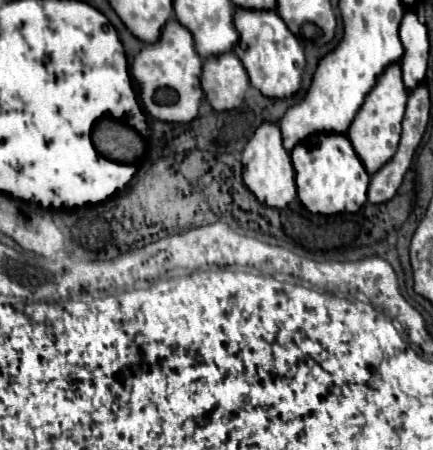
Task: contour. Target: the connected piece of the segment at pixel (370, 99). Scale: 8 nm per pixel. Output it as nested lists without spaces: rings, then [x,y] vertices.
[[[394,62],[394,64],[386,66],[384,72],[378,76],[376,84],[368,92],[362,108],[358,110],[356,118],[352,120],[352,124],[346,132],[346,136],[354,144],[354,150],[358,152],[360,160],[366,164],[368,174],[374,174],[378,168],[382,168],[382,164],[386,164],[386,160],[390,160],[390,156],[394,156],[394,148],[398,146],[398,140],[400,140],[400,124],[404,118],[406,100],[408,100],[408,90],[402,84],[400,64]]]

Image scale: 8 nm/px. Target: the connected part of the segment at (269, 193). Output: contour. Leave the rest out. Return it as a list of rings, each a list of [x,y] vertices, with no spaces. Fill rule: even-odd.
[[[262,122],[248,144],[242,150],[242,176],[244,184],[254,192],[254,196],[272,208],[284,208],[296,198],[296,182],[294,182],[294,166],[290,154],[282,146],[282,136],[278,124]]]

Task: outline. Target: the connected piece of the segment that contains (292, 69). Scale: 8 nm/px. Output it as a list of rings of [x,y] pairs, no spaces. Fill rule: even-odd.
[[[236,8],[234,26],[238,28],[238,34],[240,34],[238,44],[234,46],[234,52],[242,60],[250,76],[250,84],[254,84],[254,88],[258,88],[264,96],[270,96],[270,98],[292,96],[300,88],[306,58],[304,58],[302,46],[298,44],[296,36],[286,28],[284,20],[274,10],[258,12],[258,10]]]

